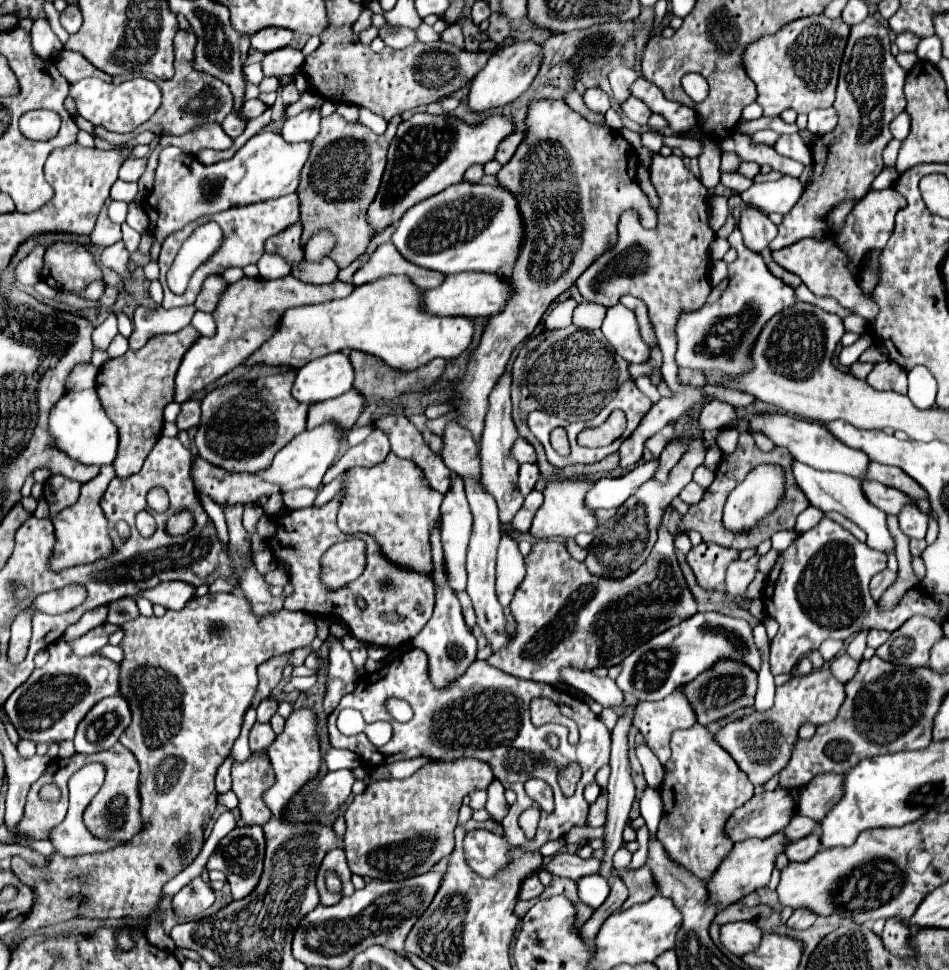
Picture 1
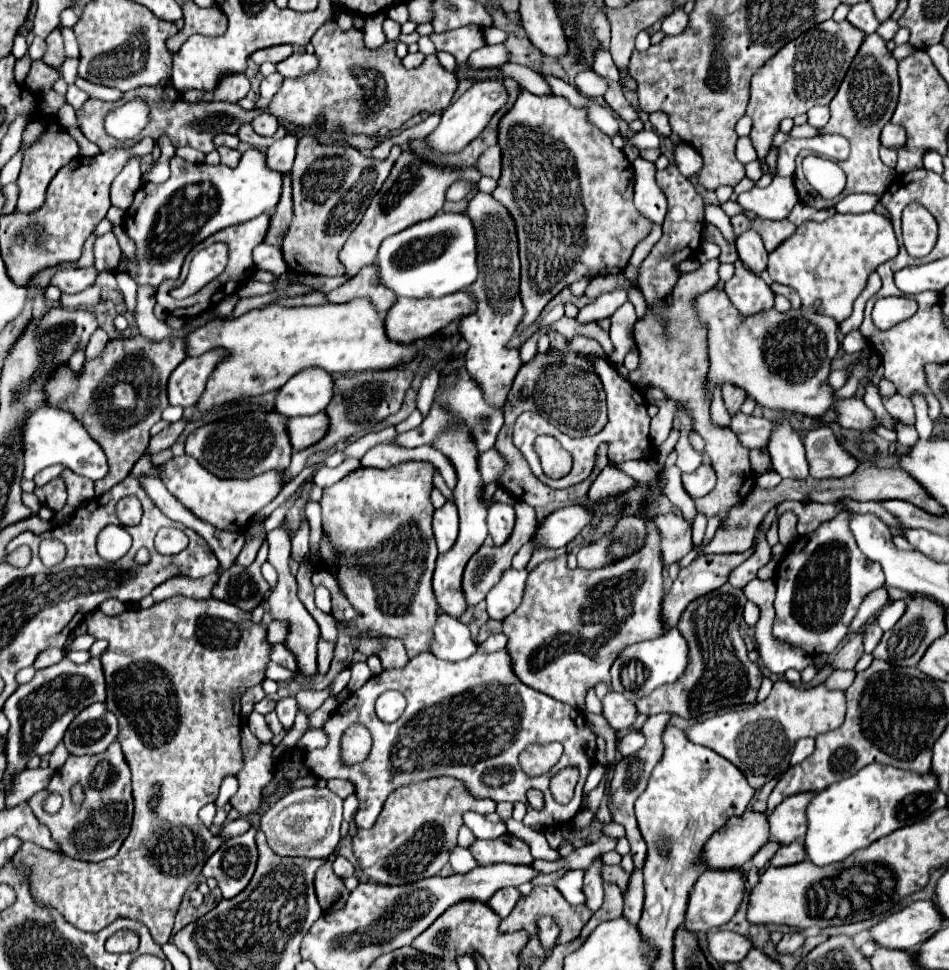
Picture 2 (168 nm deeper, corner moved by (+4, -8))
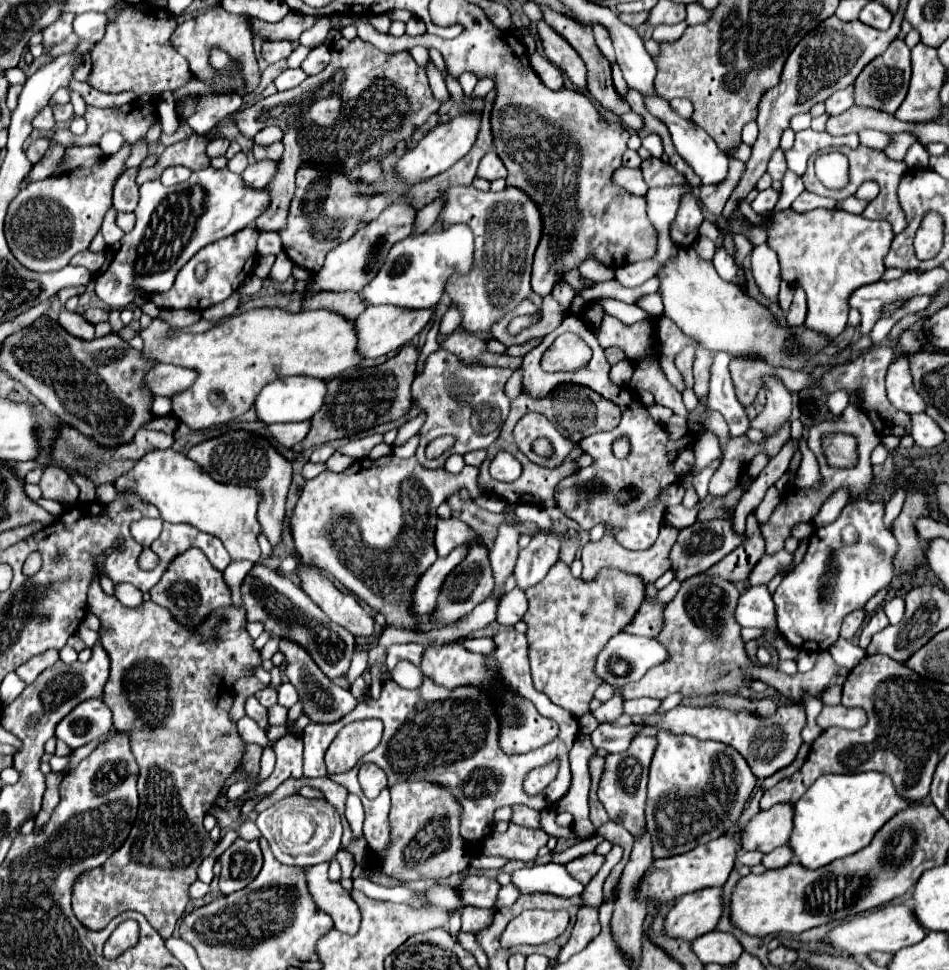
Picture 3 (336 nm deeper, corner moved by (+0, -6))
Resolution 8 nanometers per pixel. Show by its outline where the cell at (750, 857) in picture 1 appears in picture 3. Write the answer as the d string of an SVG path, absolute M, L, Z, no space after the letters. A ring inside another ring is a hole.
M707 888L699 890L699 894L685 894L665 916L665 932L691 942L717 928L723 908L723 888Z

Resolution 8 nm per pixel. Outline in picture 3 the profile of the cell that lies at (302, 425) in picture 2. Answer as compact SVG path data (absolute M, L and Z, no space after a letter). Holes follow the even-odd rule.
M281 422L281 424L275 424L275 426L269 426L271 434L287 448L299 444L305 436L307 436L307 430L309 430L311 422L299 422L299 424L291 424L291 422Z

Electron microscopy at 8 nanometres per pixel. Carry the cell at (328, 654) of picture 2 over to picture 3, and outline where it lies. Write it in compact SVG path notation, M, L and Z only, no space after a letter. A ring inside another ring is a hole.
M255 564L245 580L241 582L241 600L247 612L247 620L259 620L265 624L265 630L277 638L289 638L299 646L307 648L315 664L325 672L325 676L345 676L349 670L349 662L355 650L355 638L345 628L331 622L323 610L319 610L307 594L291 580L279 576L275 570L269 570L263 564Z

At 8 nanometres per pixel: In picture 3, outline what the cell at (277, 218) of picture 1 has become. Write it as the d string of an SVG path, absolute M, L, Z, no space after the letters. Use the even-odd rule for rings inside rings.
M249 226L249 228L239 230L239 234L233 234L231 238L223 238L219 242L213 242L211 246L205 246L203 250L199 250L199 254L195 254L187 262L187 266L183 266L183 270L179 272L179 276L175 280L175 286L169 292L155 294L151 298L151 302L155 302L161 310L163 308L185 308L185 310L203 312L205 308L227 300L235 290L239 290L239 286L245 282L245 278L249 278L253 274L253 268L257 262L257 252L255 252L257 238L259 238L259 228ZM199 262L209 264L209 274L207 274L207 280L203 280L203 282L195 280L195 269Z

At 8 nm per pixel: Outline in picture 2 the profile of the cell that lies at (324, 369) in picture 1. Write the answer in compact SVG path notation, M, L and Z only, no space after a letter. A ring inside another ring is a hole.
M305 368L287 384L283 384L275 396L275 412L285 418L313 416L323 412L333 396L333 378L323 368Z

